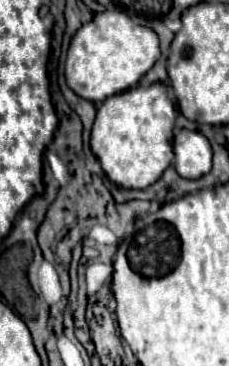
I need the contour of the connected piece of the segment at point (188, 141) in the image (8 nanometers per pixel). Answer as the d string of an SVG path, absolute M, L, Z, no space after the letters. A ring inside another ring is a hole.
M176 130L174 168L182 178L200 178L212 168L212 148L204 134L196 130Z

